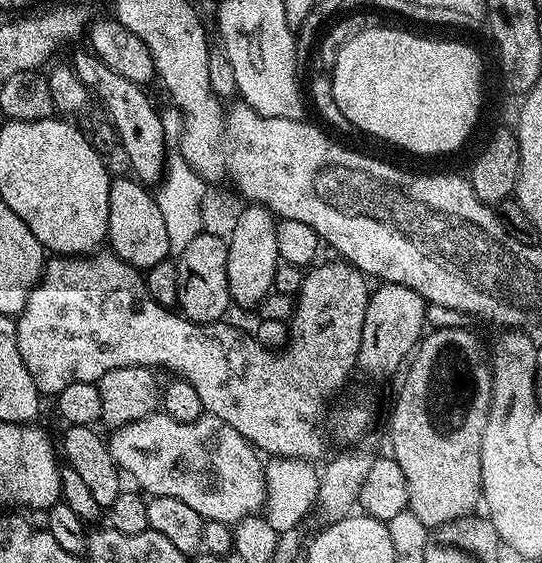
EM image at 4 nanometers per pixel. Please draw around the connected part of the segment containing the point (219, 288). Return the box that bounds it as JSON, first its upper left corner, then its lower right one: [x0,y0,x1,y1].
[175,231,233,325]

